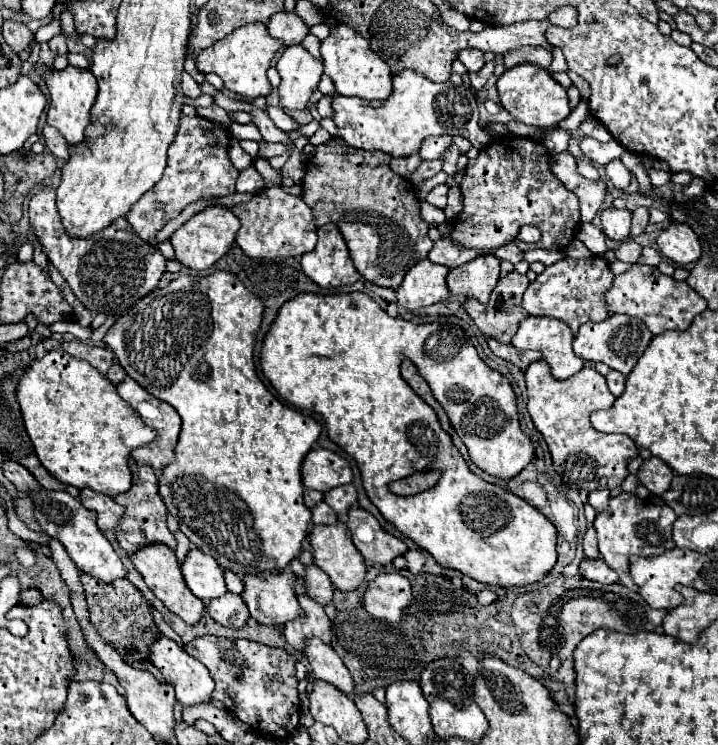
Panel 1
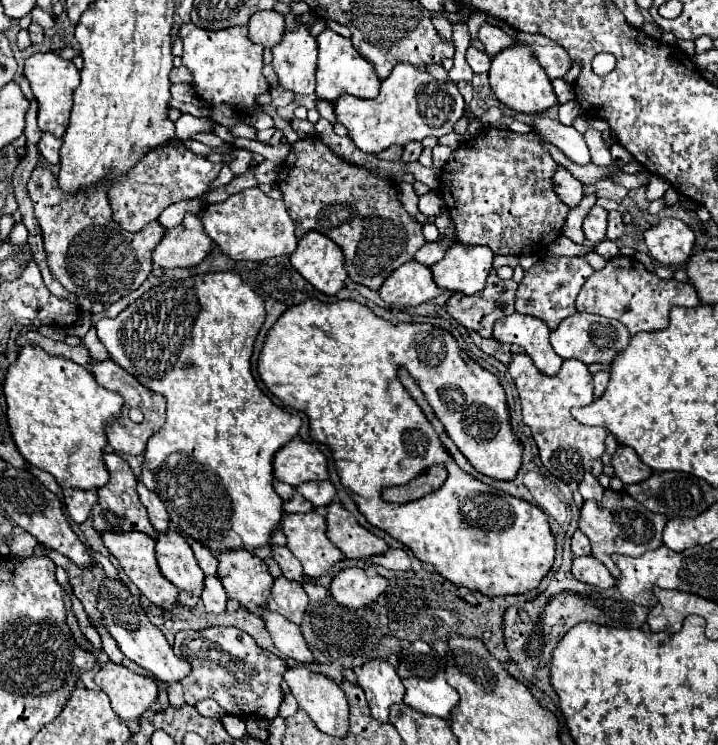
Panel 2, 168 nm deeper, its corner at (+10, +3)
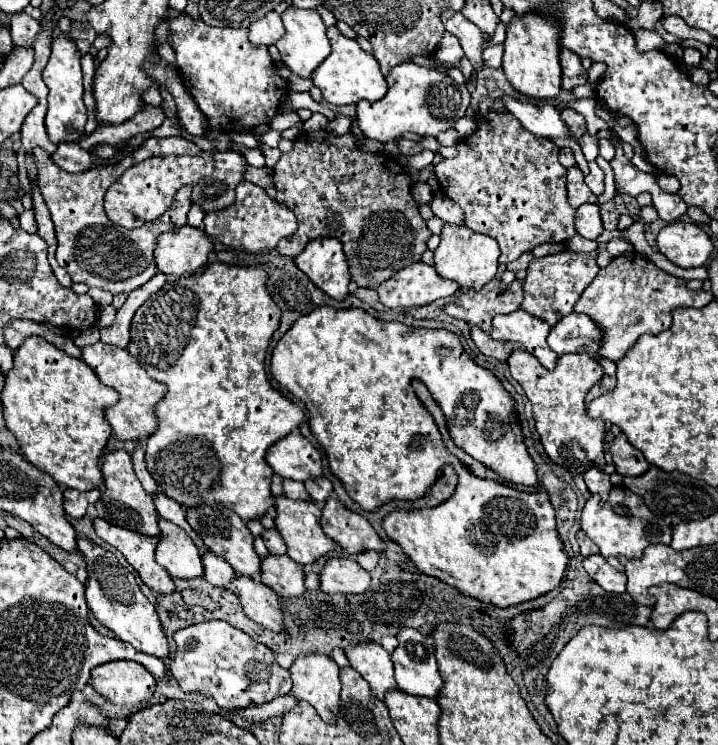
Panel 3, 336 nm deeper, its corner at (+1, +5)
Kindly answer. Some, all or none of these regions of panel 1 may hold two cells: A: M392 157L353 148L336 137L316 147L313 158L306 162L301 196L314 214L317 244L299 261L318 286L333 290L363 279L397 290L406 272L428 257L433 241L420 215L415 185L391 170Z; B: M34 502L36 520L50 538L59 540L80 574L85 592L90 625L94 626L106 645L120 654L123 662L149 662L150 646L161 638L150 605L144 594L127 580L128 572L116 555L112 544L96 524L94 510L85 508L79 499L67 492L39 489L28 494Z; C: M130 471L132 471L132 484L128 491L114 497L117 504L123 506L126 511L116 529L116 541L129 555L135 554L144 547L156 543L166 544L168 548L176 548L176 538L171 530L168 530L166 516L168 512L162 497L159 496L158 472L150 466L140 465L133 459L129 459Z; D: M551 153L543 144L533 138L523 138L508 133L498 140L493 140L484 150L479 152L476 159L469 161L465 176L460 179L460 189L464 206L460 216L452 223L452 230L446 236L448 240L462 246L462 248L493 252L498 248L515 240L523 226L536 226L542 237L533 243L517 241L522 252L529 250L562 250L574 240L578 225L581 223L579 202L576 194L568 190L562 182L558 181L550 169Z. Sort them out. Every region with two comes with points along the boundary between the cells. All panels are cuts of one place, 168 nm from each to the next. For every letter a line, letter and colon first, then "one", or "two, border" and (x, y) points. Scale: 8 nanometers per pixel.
A: two, border (317, 228), (326, 222), (331, 222), (339, 229), (346, 244), (349, 258), (361, 278)
B: two, border (81, 573), (87, 573), (90, 576), (107, 582), (116, 578), (125, 578)
C: one
D: one

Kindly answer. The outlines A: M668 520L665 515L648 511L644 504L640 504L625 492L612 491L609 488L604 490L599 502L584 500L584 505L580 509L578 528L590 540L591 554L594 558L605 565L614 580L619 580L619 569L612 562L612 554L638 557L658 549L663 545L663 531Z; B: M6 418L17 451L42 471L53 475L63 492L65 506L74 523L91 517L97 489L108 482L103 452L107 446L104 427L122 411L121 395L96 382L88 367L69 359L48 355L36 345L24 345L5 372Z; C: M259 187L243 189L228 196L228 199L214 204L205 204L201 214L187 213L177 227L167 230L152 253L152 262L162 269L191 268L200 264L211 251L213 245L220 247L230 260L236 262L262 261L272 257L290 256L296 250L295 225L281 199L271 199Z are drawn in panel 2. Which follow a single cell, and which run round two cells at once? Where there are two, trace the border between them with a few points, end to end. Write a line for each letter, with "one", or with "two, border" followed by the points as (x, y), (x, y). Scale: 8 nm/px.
A: one
B: two, border (62, 489), (64, 487), (72, 487), (96, 490)
C: two, border (199, 215), (198, 218), (205, 233), (214, 244)

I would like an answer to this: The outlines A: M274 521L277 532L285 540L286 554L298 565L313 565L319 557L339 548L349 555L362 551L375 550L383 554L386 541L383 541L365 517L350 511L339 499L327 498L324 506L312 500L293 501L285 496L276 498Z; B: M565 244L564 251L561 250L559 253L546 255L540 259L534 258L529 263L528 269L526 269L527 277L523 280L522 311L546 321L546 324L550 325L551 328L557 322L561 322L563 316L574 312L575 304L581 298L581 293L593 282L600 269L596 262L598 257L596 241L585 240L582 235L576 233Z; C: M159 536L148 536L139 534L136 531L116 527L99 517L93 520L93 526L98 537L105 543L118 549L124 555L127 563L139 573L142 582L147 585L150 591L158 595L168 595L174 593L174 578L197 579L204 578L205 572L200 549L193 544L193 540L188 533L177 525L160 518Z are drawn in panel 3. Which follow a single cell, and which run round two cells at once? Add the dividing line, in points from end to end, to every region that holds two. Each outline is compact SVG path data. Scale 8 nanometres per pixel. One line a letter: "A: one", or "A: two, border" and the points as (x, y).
A: two, border (322, 506), (320, 526), (339, 547)
B: two, border (566, 248), (580, 252), (596, 252)
C: two, border (158, 536), (154, 559), (173, 578)

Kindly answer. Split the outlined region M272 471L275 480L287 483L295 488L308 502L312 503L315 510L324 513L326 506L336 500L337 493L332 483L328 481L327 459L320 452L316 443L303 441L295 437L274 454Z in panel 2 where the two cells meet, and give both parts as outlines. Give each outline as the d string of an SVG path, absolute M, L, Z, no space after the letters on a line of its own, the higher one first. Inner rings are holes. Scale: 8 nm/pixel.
M295 437L274 454L272 471L275 480L292 488L301 483L328 479L327 459L316 443Z
M328 480L301 483L295 490L321 513L337 498L335 487Z

